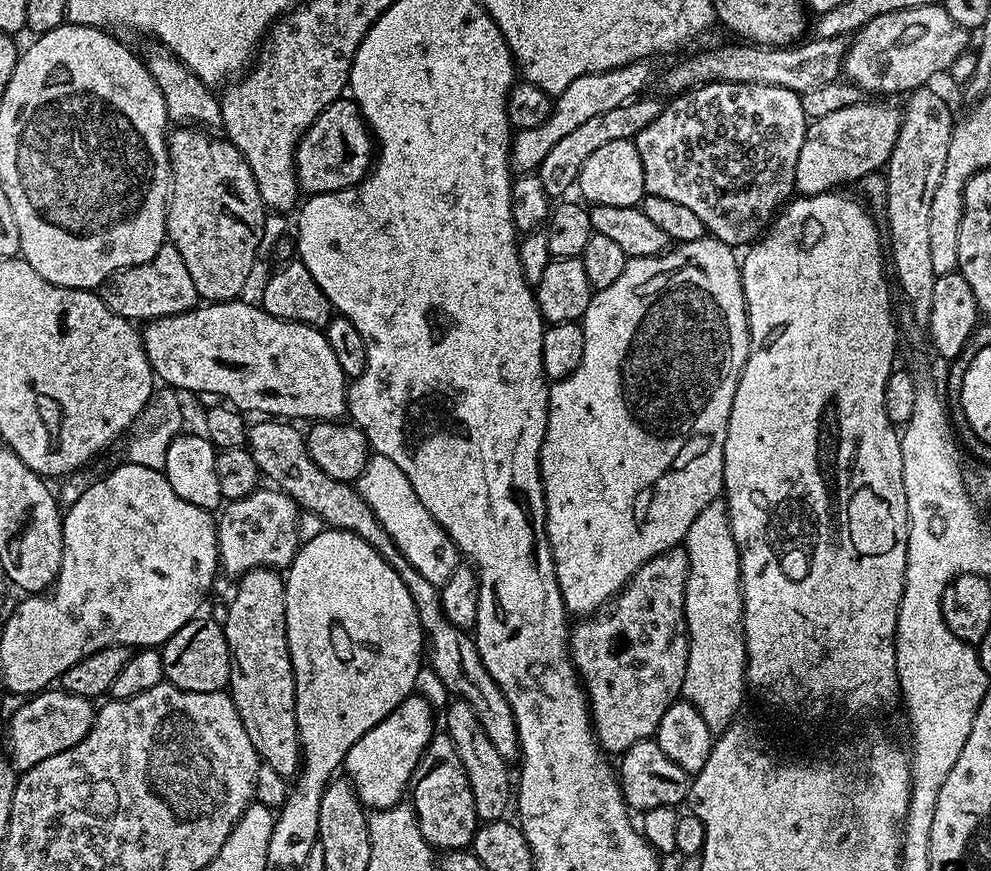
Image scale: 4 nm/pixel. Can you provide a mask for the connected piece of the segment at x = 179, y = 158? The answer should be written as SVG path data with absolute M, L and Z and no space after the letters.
M176 126L171 129L168 136L168 161L172 167L172 182L167 239L176 247L178 254L182 254L182 262L186 262L190 278L194 278L194 290L201 301L237 299L252 276L256 251L264 236L266 205L258 194L258 182L254 182L254 174L246 158L233 146L231 140L196 126Z

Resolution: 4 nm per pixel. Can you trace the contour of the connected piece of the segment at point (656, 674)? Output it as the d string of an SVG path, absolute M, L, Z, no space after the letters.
M677 546L658 554L654 558L647 560L641 568L636 569L635 574L628 580L628 585L620 591L618 596L613 596L611 600L602 608L597 608L595 612L585 615L580 625L573 627L570 632L570 655L572 665L580 673L580 683L584 685L584 690L588 694L588 706L592 714L592 727L596 733L596 738L600 742L601 749L605 753L623 754L634 742L651 740L658 730L658 722L662 722L662 714L676 700L681 699L684 691L684 679L686 678L686 666L688 665L688 623L684 617L684 591L686 590L686 578L688 577L688 555L682 546Z

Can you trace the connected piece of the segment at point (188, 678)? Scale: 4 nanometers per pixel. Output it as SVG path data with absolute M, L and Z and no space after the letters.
M204 614L197 615L182 630L178 630L162 646L164 658L164 680L187 692L223 692L229 687L232 672L232 658L228 652L228 642L224 636L224 625L218 619L207 620Z

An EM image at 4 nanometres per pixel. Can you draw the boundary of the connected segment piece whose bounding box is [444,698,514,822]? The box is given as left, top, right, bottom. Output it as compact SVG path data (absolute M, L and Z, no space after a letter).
M459 698L453 699L451 701L453 704L449 706L448 713L444 716L444 724L446 727L446 735L452 739L454 742L454 746L458 750L458 758L462 758L462 762L464 763L464 769L466 770L466 778L470 782L470 794L474 794L474 810L476 811L476 819L480 822L487 822L489 820L503 820L505 819L506 813L504 812L508 808L510 808L510 801L513 799L514 796L514 776L508 773L508 768L510 768L509 761L506 761L502 758L502 754L498 754L498 749L495 748L494 742L490 742L490 737L487 736L486 730L482 728L482 722L478 722L478 714L474 714L474 706L470 706L464 700Z

